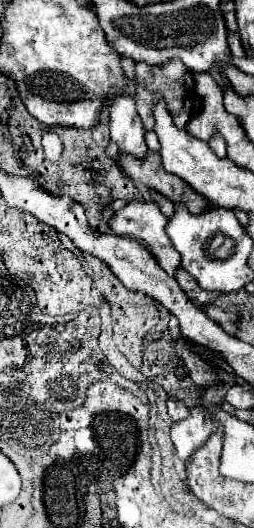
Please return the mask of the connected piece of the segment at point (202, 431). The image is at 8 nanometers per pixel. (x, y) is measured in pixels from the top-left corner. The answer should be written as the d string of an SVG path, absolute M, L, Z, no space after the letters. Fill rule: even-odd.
M194 408L192 414L182 420L182 422L176 422L172 432L170 432L170 438L174 442L174 448L178 452L178 458L188 464L192 454L206 444L206 440L214 434L214 428L212 424L206 422L204 418L204 408Z

